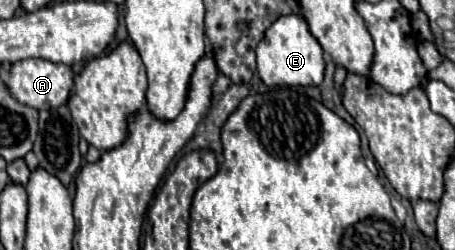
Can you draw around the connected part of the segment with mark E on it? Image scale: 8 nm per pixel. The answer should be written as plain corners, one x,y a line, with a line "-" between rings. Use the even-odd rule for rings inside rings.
281,16
265,32
265,38
257,46
257,72
267,86
319,86
323,82
323,50
311,36
303,16

